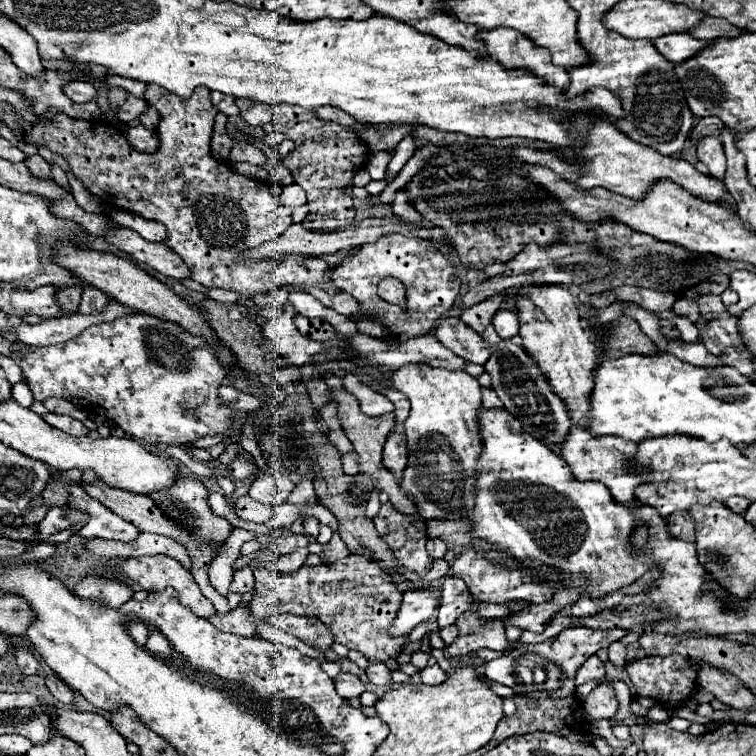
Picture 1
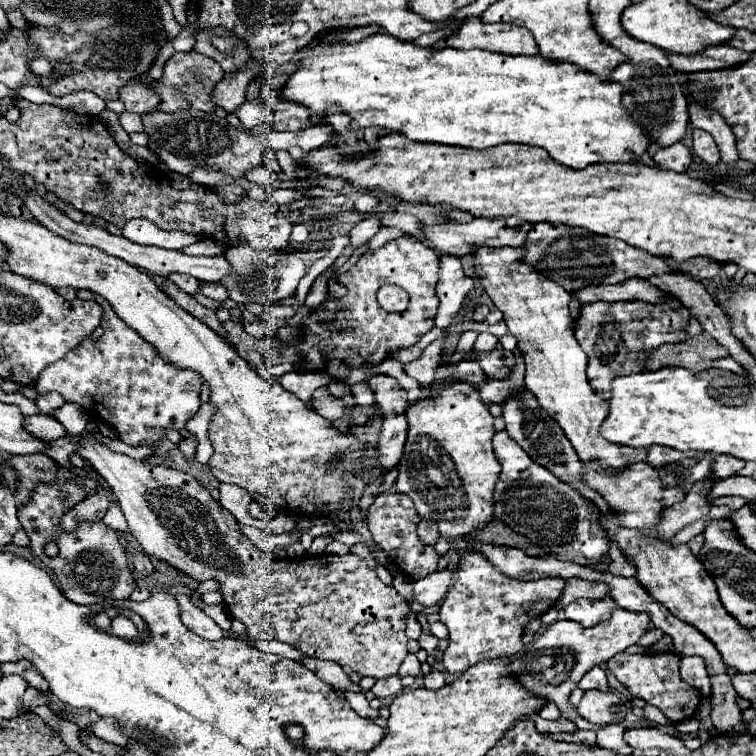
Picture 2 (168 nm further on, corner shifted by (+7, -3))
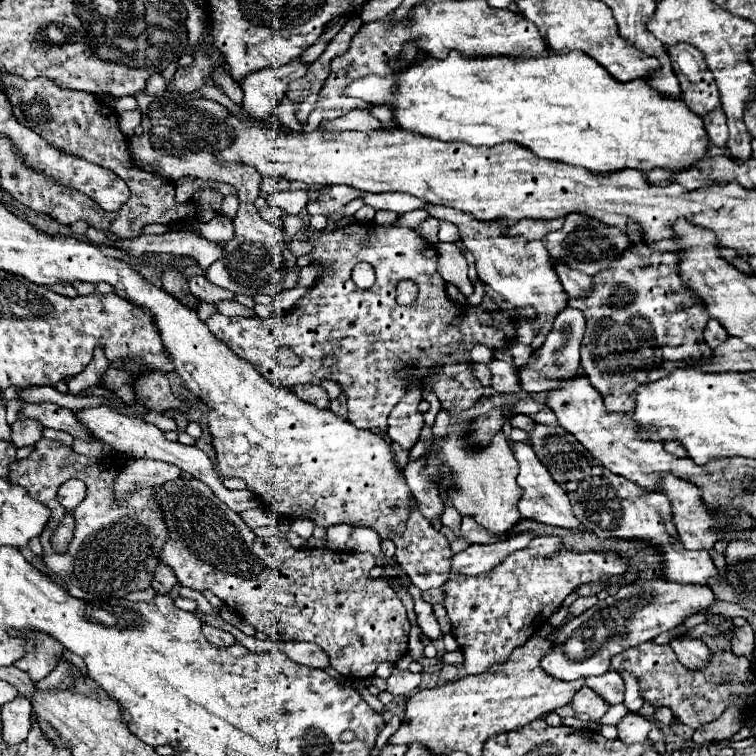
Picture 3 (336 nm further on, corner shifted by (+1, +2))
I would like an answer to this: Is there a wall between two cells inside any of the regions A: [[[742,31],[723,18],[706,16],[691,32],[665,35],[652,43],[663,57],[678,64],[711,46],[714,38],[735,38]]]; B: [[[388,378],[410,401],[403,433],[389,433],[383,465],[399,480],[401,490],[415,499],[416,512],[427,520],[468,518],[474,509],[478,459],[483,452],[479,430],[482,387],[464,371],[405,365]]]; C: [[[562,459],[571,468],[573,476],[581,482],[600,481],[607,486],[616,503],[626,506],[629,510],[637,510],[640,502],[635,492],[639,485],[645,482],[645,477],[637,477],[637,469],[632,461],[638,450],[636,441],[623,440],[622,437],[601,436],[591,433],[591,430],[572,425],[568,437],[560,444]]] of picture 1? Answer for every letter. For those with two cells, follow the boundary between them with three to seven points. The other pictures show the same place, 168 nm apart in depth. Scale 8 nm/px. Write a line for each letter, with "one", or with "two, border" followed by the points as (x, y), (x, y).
A: two, border (688, 34), (700, 38), (712, 41)
B: two, border (405, 434), (407, 461), (399, 480)
C: one

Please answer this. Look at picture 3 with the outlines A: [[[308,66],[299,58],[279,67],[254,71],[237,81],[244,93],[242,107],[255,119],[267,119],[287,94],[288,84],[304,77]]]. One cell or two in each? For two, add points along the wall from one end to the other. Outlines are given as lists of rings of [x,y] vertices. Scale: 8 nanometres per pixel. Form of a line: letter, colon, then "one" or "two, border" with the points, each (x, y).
A: one

